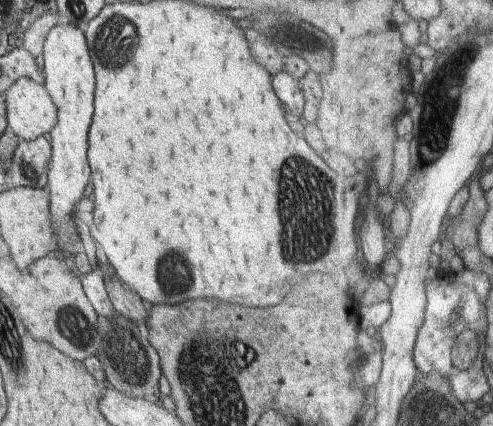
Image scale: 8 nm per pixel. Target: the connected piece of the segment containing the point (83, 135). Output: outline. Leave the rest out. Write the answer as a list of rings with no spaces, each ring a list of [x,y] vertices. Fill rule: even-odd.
[[[60,22],[53,26],[44,41],[44,85],[58,110],[58,122],[48,132],[52,144],[52,156],[48,162],[47,188],[50,194],[52,228],[58,238],[61,254],[67,255],[70,236],[74,234],[73,213],[76,203],[82,198],[86,184],[90,182],[91,170],[88,162],[88,134],[95,106],[95,70],[86,42],[85,28]]]

